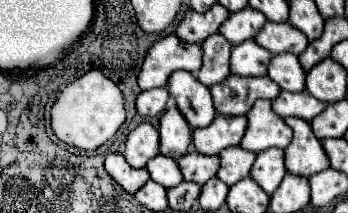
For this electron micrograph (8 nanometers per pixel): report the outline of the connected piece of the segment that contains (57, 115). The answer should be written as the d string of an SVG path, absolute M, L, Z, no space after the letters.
M89 70L71 82L51 108L51 126L59 140L81 150L95 150L115 136L125 122L125 98L121 88L99 70Z

